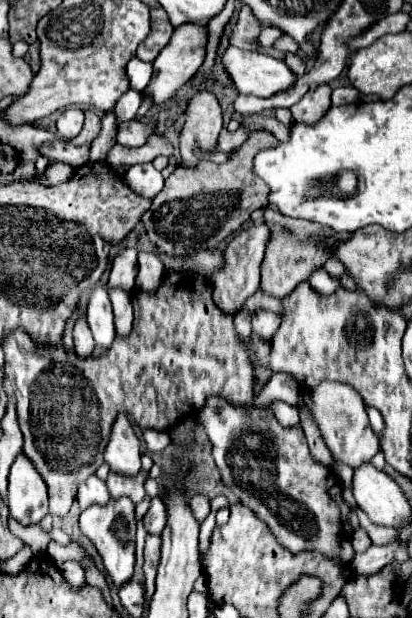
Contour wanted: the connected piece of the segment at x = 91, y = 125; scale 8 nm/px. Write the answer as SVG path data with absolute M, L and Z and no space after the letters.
M85 111L85 123L83 123L83 131L73 139L75 145L83 145L83 143L89 143L91 139L95 139L99 135L99 125L101 125L101 119L97 113L93 111Z

